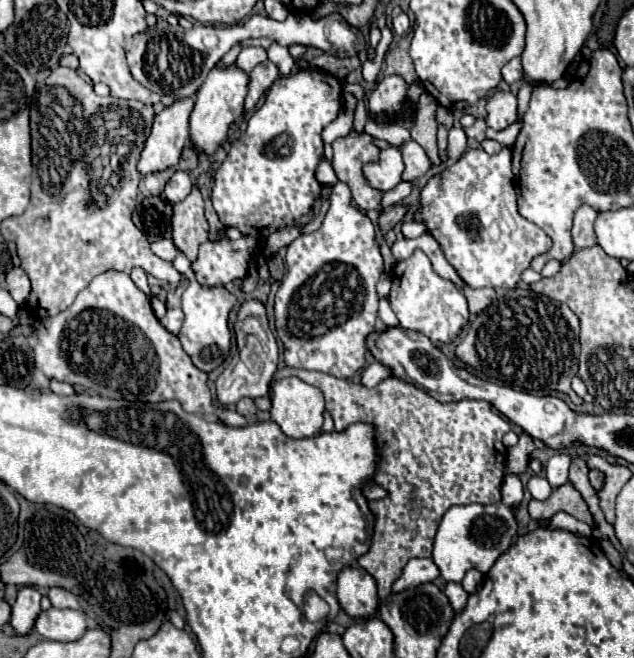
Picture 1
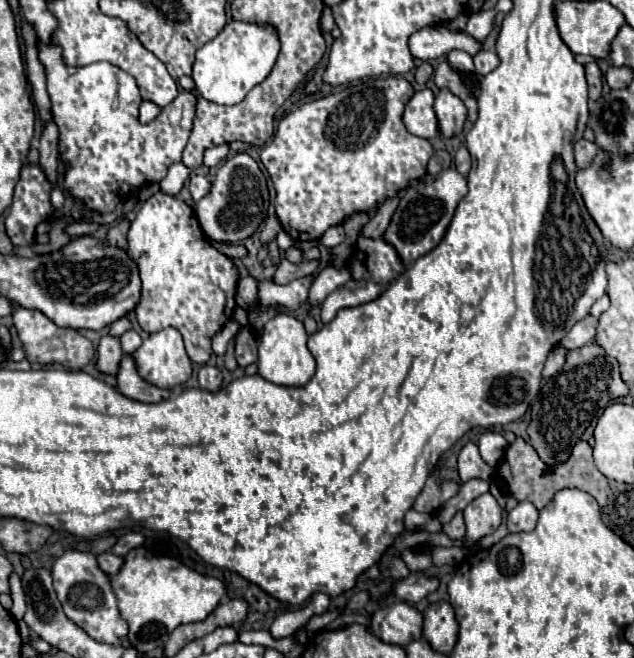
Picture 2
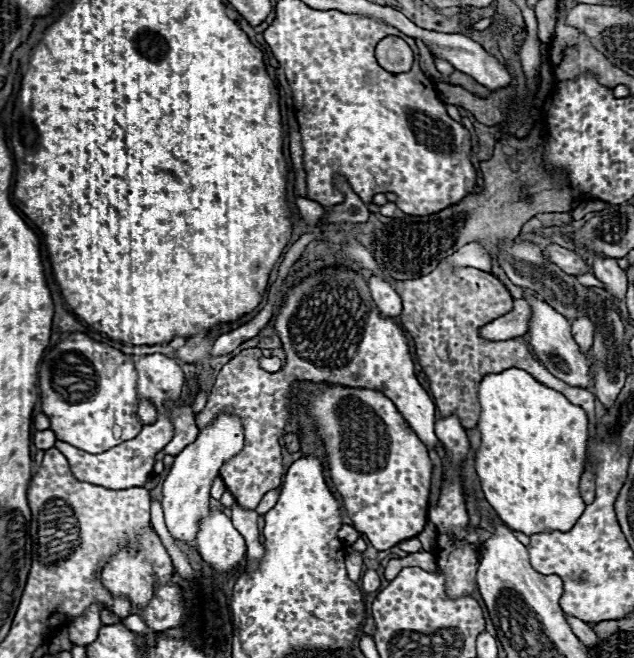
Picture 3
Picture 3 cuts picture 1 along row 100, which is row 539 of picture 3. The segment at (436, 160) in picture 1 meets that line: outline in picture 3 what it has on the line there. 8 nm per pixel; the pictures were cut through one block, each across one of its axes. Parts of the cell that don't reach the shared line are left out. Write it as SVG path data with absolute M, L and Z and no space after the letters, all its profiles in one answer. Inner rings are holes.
M428 522L424 526L424 530L418 534L418 540L422 542L422 550L430 552L436 546L436 526L432 522Z

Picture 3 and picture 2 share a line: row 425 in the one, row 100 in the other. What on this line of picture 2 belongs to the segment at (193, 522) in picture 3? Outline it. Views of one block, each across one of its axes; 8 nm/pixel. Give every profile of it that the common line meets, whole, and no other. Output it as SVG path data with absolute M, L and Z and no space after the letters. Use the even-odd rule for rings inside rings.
M232 20L214 40L206 42L196 52L196 62L192 68L196 90L210 102L226 106L238 104L256 84L260 84L272 72L278 54L280 38L276 34L276 26L268 22Z

